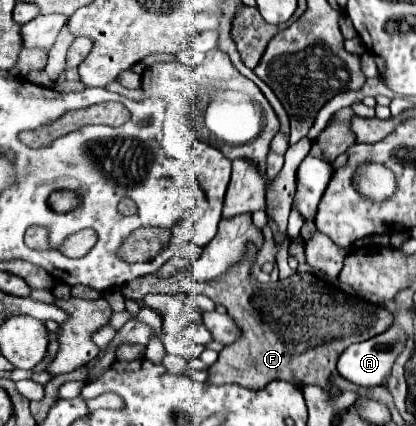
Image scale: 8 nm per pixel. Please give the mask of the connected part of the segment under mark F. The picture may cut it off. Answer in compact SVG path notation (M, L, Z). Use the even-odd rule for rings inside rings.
M248 244L244 258L232 264L226 274L210 282L198 283L192 278L190 268L184 268L174 272L170 278L162 278L158 274L136 278L124 284L122 292L128 298L144 298L150 292L186 292L190 296L198 293L228 310L242 328L242 336L234 344L226 346L218 360L208 368L210 384L238 384L250 390L260 390L272 380L290 380L294 386L316 384L336 398L340 388L332 378L338 376L336 362L340 354L350 344L370 340L390 328L394 320L392 312L384 306L374 306L360 296L346 294L312 272L308 272L308 280L296 272L286 280L258 284L250 278L254 252L254 244Z

